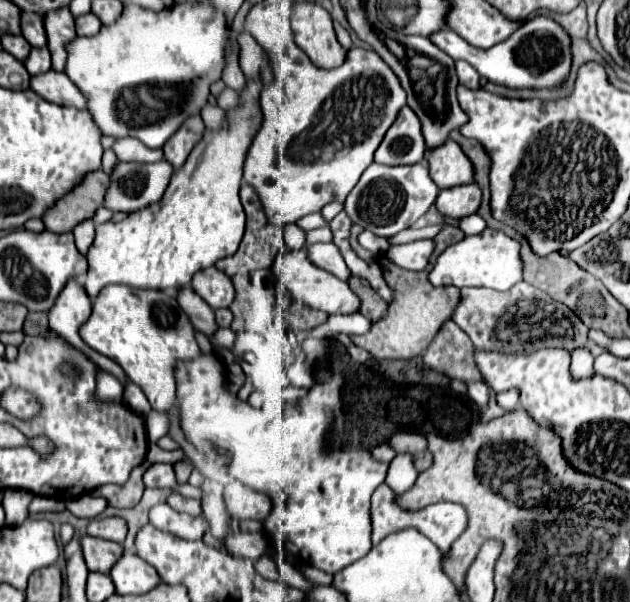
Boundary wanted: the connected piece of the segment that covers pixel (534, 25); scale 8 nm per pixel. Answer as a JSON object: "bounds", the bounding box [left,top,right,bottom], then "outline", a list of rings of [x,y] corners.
{"bounds":[431,16,571,90],"outline":[[[535,16],[533,20],[525,22],[515,34],[511,34],[505,42],[499,42],[489,50],[477,50],[477,46],[469,46],[469,42],[461,40],[461,36],[449,28],[435,32],[431,40],[437,42],[437,46],[453,60],[469,62],[489,82],[513,90],[561,88],[571,74],[571,36],[559,22],[549,16]]]}

